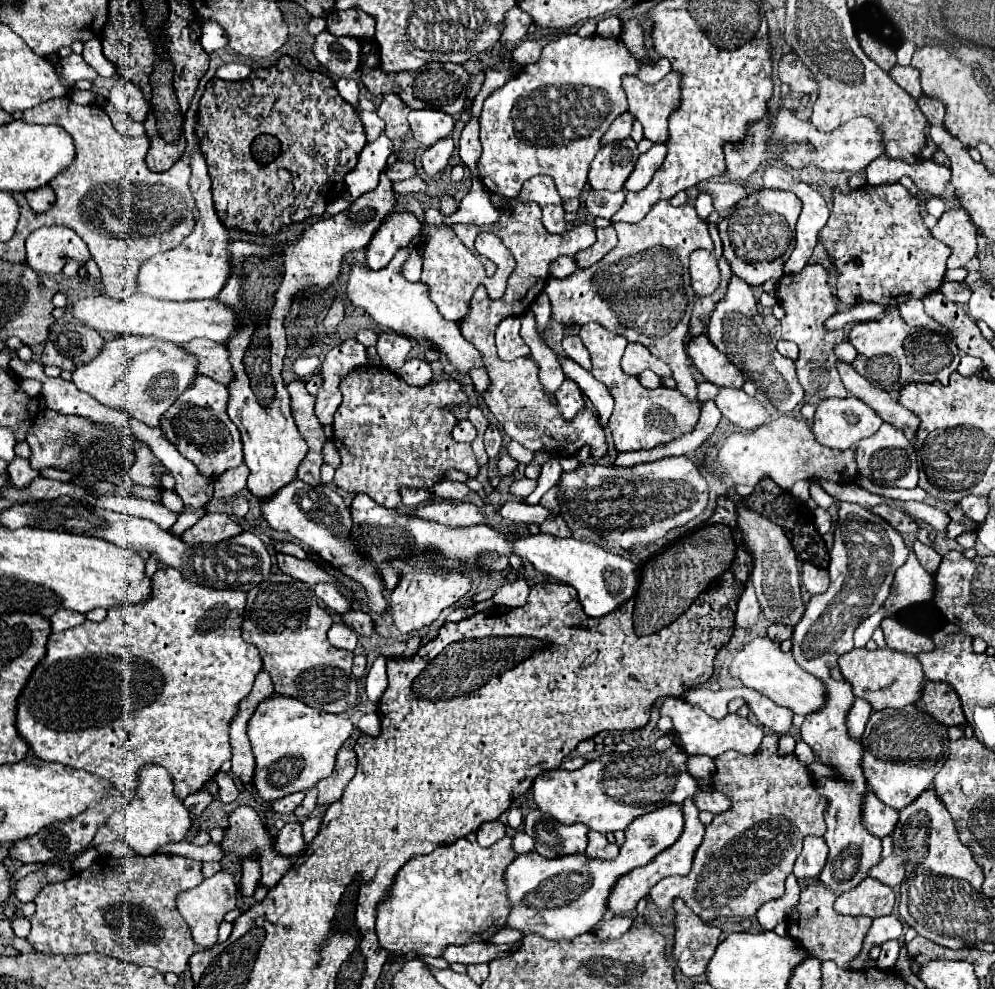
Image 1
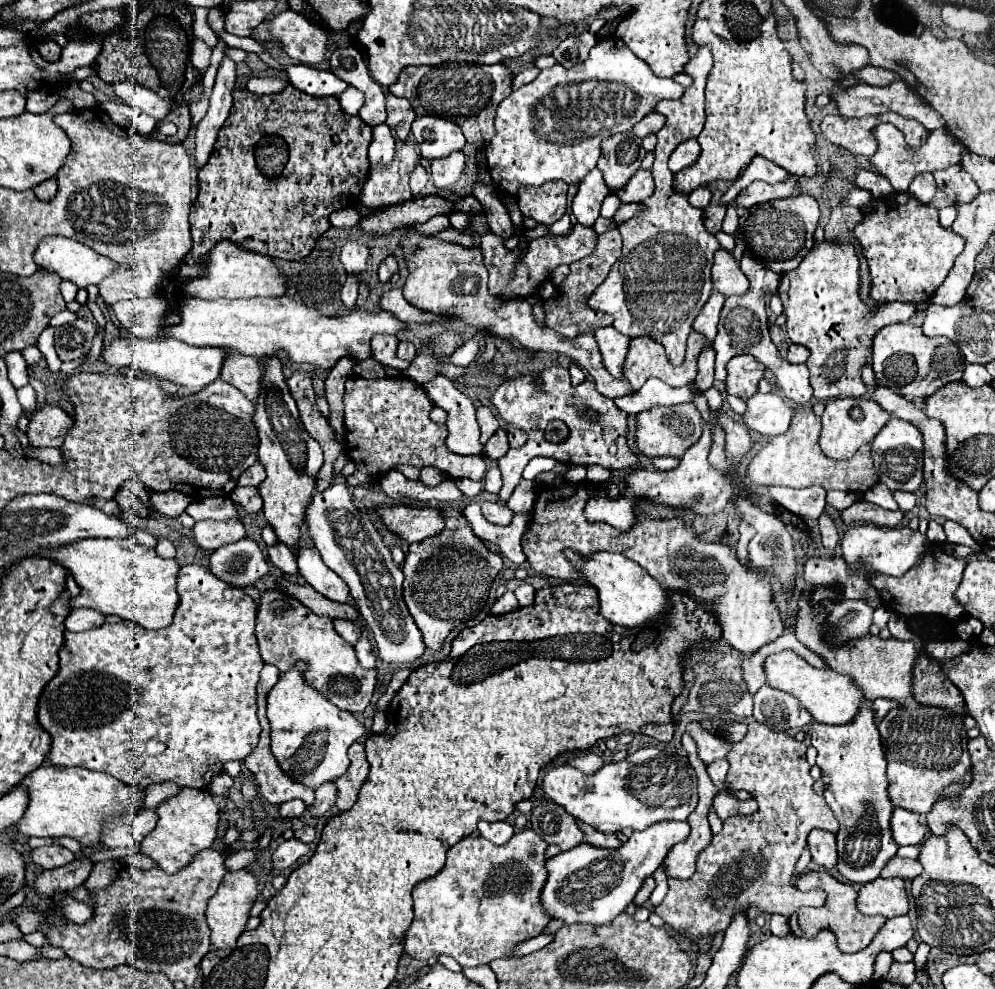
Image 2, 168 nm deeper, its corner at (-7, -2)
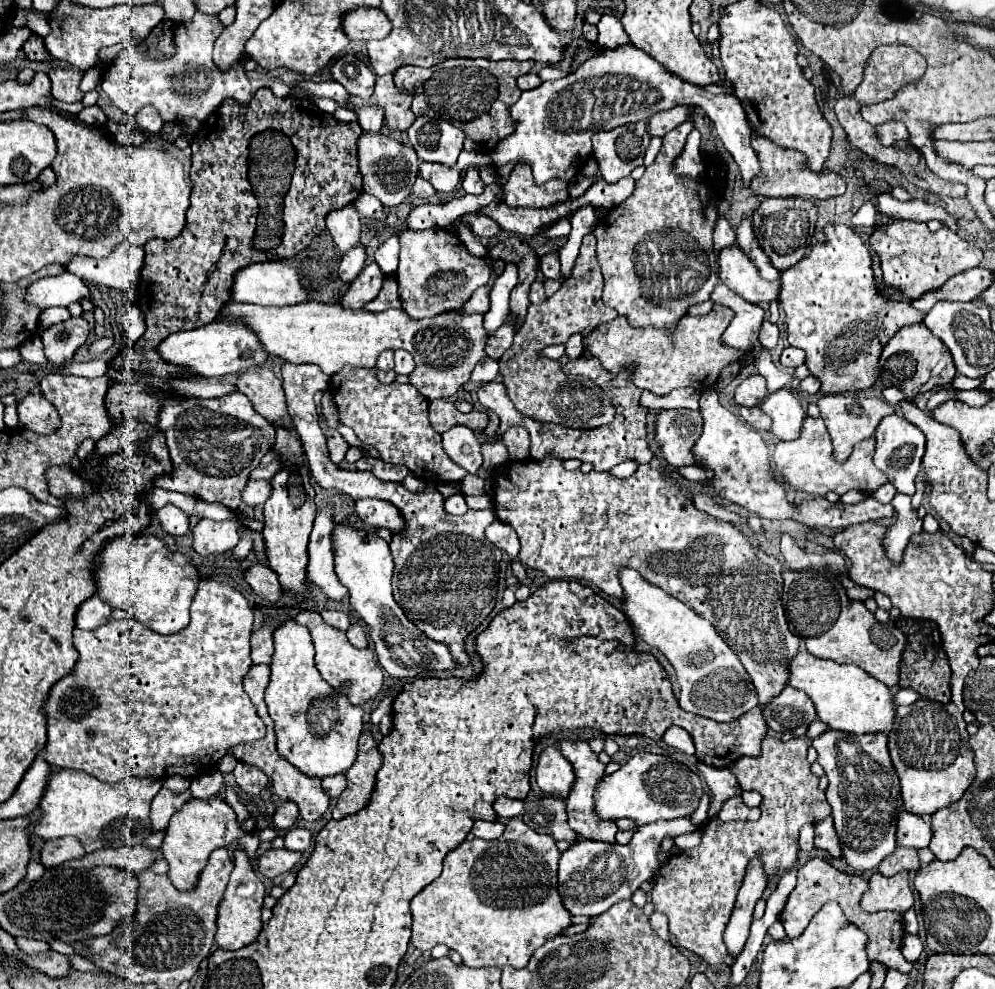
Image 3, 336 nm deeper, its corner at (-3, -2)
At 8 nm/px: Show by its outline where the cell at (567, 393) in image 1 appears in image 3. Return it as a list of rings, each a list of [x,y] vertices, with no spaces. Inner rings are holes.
[[[580,334],[572,336],[564,346],[566,346],[566,356],[568,356],[568,360],[576,360],[576,358],[582,354],[582,336],[580,336]]]

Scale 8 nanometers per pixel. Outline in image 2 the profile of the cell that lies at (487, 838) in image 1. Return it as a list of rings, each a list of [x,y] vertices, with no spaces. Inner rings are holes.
[[[478,822],[478,832],[480,836],[484,836],[486,840],[494,842],[494,844],[506,844],[512,834],[514,834],[514,826],[510,826],[508,822]]]

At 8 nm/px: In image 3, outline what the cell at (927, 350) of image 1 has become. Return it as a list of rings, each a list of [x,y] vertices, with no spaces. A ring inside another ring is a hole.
[[[924,324],[902,326],[884,346],[880,354],[880,380],[884,386],[896,386],[906,394],[908,400],[914,400],[918,394],[946,386],[954,380],[956,366],[950,350],[940,338],[936,338]]]

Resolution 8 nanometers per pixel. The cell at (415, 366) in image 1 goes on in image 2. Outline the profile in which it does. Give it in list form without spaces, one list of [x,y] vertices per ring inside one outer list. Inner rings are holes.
[[[436,378],[434,382],[428,382],[424,386],[428,398],[434,406],[440,406],[446,410],[446,448],[460,456],[472,456],[482,454],[480,444],[480,428],[476,422],[476,410],[466,394],[454,388],[454,384],[448,378]]]

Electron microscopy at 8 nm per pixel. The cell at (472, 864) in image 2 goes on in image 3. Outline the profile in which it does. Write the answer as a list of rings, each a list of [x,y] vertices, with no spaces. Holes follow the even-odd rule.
[[[512,818],[498,840],[464,840],[458,848],[446,854],[442,874],[412,898],[412,944],[420,952],[430,952],[436,944],[446,944],[448,948],[456,950],[462,956],[464,964],[470,968],[524,968],[536,948],[540,948],[546,940],[558,936],[566,926],[570,926],[570,914],[562,906],[556,890],[558,858],[560,850],[556,848],[554,838],[536,834],[520,818]]]

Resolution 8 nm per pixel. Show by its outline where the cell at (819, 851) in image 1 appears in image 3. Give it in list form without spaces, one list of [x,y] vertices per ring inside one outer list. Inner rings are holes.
[[[826,818],[820,824],[816,824],[814,846],[818,850],[828,852],[832,858],[838,858],[842,854],[840,852],[840,842],[838,842],[838,836],[836,836],[836,830],[834,830],[834,824],[832,824],[832,818]]]

